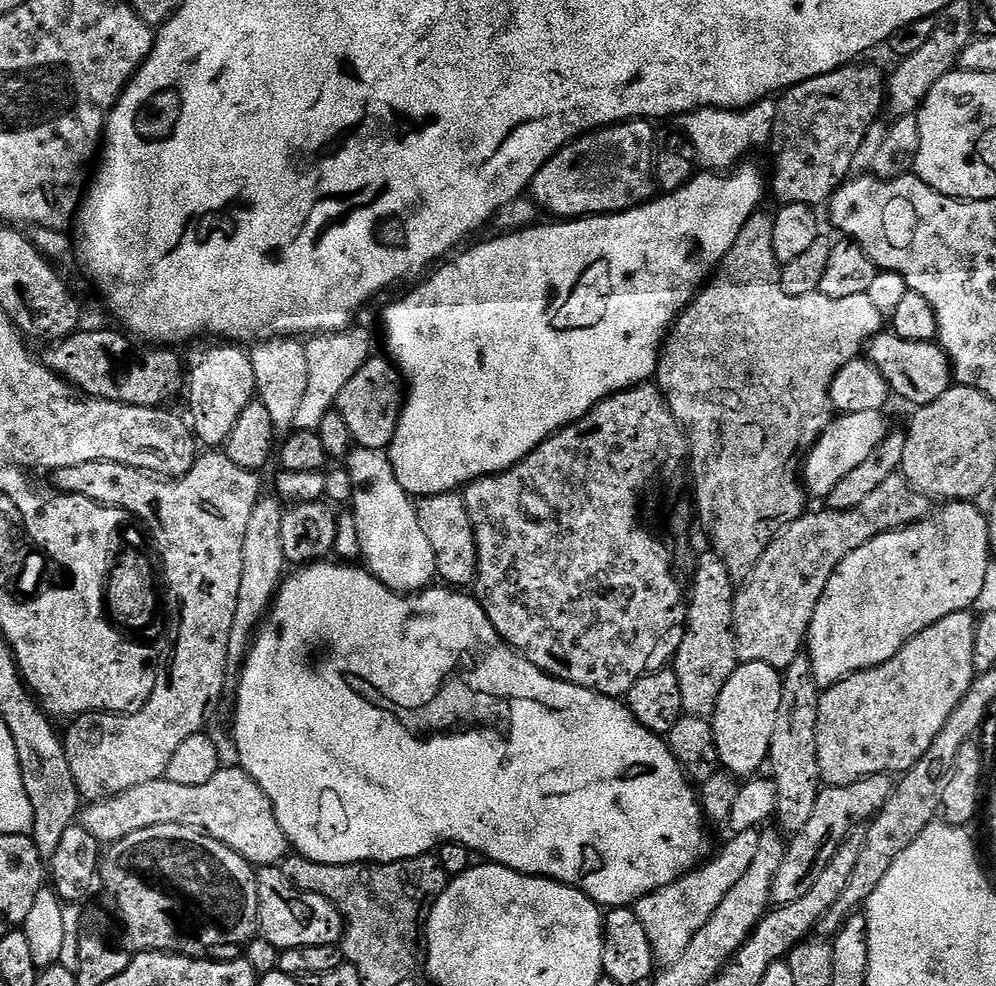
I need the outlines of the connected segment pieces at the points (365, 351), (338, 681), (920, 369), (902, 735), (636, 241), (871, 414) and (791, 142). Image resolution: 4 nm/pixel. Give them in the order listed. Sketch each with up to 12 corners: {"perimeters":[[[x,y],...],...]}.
{"perimeters":[[[353,326],[307,341],[310,382],[295,427],[318,430],[374,354]],[[313,562],[240,680],[299,855],[449,842],[635,905],[663,735],[467,591]],[[894,330],[872,340],[870,359],[895,395],[915,406],[954,384],[948,353]],[[946,614],[821,695],[825,785],[903,774],[978,675]],[[754,165],[500,234],[384,312],[413,497],[651,381]],[[883,411],[837,415],[802,466],[827,498],[885,440]],[[845,65],[781,95],[774,188],[820,206],[887,97]]]}

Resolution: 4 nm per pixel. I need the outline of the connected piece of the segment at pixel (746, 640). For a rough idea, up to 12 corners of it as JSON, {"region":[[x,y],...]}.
{"region":[[903,474],[808,510],[736,593],[741,661],[787,670],[837,566],[920,523]]}

